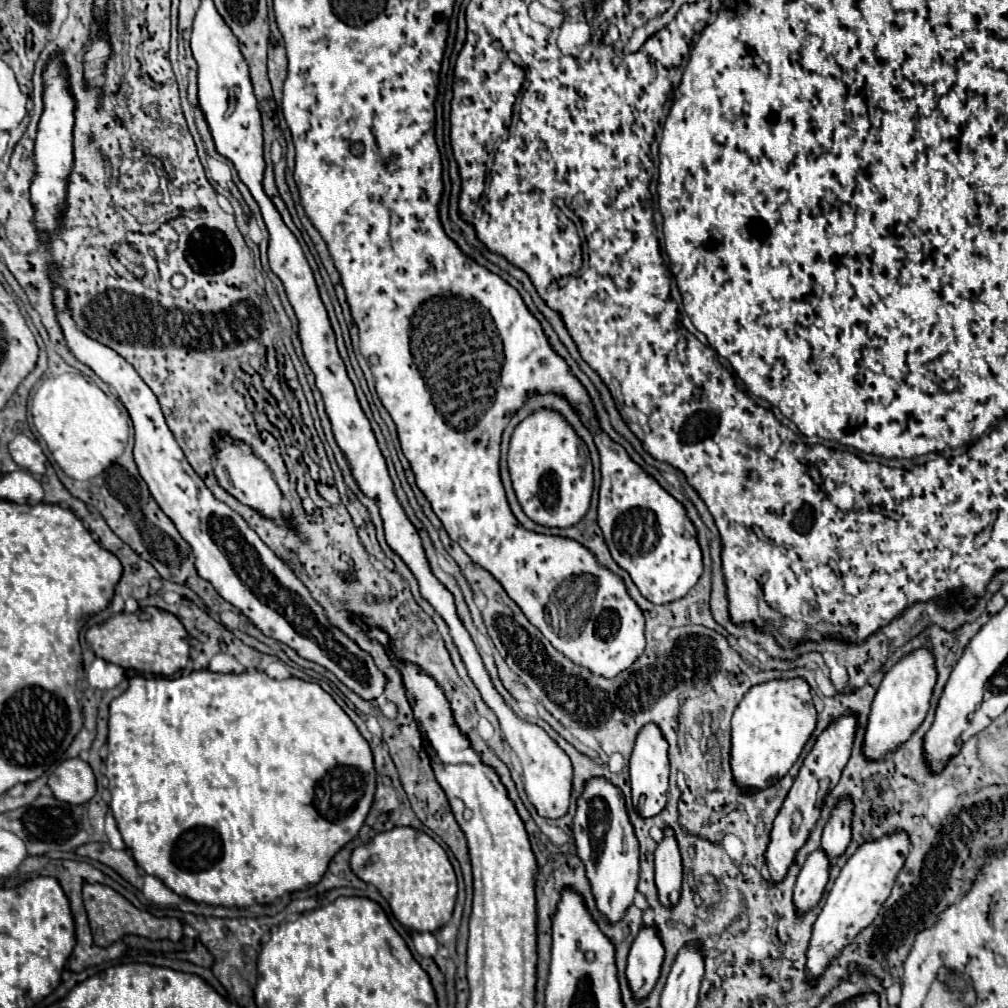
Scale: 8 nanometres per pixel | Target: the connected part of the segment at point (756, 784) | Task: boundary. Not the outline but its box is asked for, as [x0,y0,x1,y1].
[731,678,817,792]

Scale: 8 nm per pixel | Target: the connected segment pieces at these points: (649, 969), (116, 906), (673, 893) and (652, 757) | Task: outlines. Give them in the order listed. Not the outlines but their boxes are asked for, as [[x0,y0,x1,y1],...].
[[627,926,663,998],[83,884,183,946],[655,828,681,906],[629,724,669,818]]

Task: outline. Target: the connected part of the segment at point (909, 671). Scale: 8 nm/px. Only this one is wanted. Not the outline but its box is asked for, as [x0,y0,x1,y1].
[863,648,937,760]

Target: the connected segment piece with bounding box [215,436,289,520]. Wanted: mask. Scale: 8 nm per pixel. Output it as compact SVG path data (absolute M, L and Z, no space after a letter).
M223 436L223 440L219 442L219 452L215 456L215 476L217 476L219 484L231 496L235 496L239 502L255 508L265 518L289 520L289 512L283 510L283 496L271 476L271 470L265 466L265 462L261 458L257 458L253 454L253 450L249 446L241 444L241 442L233 442L231 438Z

